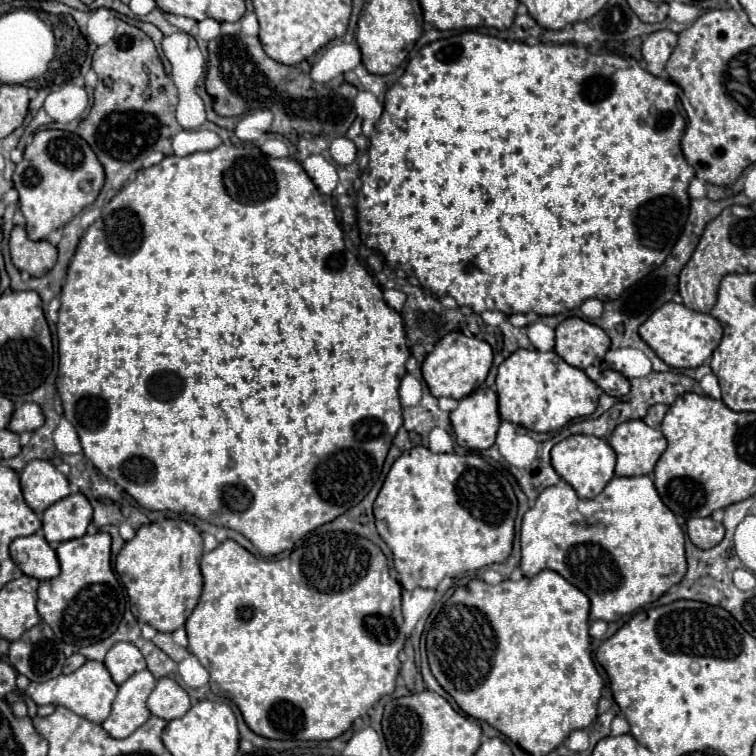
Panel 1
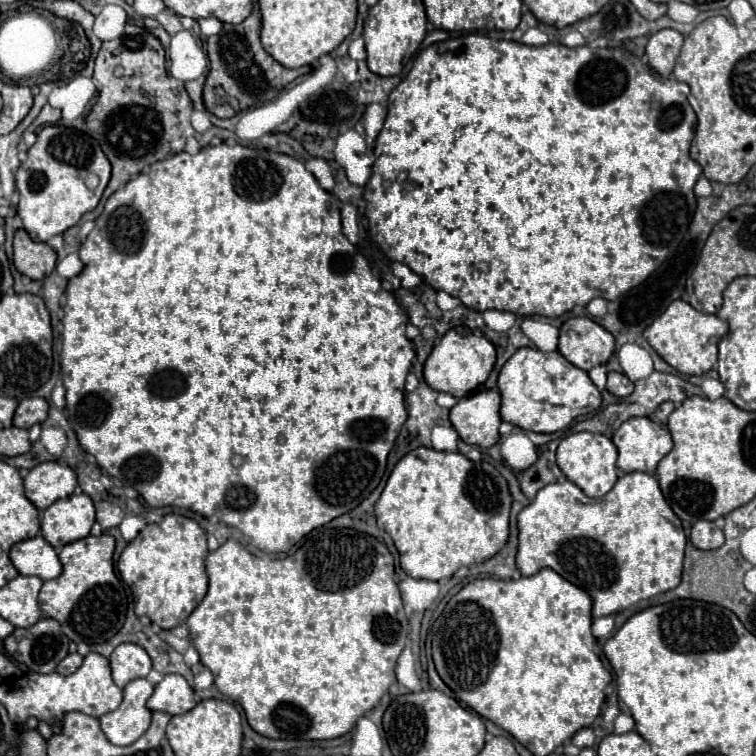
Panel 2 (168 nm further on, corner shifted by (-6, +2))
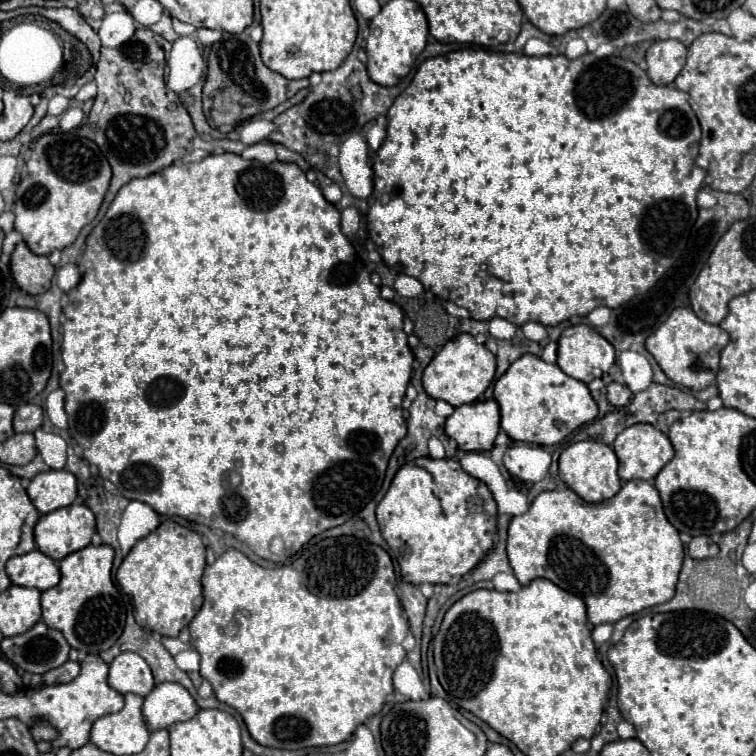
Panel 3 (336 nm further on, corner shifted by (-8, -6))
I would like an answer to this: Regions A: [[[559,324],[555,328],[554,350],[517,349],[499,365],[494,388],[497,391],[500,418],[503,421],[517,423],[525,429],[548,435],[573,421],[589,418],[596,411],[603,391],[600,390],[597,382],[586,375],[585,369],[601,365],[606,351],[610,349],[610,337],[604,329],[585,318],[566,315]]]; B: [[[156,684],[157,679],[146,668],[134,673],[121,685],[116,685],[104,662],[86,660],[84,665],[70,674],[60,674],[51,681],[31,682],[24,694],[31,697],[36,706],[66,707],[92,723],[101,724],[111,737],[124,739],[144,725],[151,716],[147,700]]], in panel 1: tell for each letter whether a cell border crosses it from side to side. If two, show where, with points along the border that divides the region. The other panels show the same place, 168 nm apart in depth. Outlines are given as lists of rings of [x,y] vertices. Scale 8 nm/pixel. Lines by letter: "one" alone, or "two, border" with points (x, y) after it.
A: two, border (554, 349), (569, 364), (584, 370)
B: two, border (119, 685), (110, 711), (100, 723)

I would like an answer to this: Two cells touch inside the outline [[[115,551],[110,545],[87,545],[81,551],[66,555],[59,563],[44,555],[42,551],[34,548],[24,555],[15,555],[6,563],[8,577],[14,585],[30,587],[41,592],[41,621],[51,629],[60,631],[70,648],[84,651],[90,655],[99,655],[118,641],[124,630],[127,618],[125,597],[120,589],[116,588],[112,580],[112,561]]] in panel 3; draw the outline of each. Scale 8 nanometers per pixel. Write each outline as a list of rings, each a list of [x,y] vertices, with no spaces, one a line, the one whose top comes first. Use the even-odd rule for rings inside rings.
[[[87,545],[60,560],[60,582],[41,592],[41,621],[60,631],[70,648],[99,655],[118,641],[127,618],[125,597],[112,580],[115,551],[110,545]]]
[[[34,548],[24,555],[15,555],[6,563],[8,577],[14,585],[46,591],[60,582],[60,568],[57,561]]]

